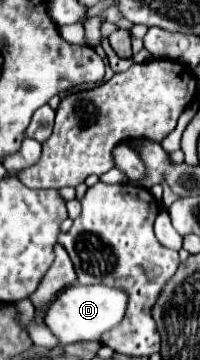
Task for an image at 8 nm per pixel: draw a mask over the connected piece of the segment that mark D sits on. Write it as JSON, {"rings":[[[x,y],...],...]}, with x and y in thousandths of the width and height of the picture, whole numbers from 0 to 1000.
{"rings":[[[365,789],[325,800],[245,850],[245,867],[225,872],[235,911],[295,939],[295,950],[365,956],[365,950],[445,950],[445,944],[505,944],[515,922],[545,922],[565,906],[605,900],[625,861],[645,844],[635,811],[615,800],[555,800],[525,789],[475,794],[405,794]]]}

